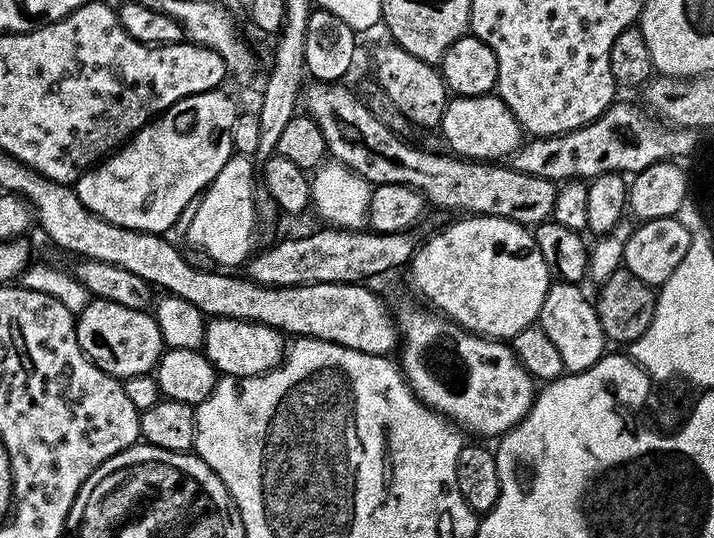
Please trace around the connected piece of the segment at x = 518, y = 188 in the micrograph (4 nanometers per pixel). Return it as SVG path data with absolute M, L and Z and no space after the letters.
M312 82L307 85L307 115L318 122L318 130L322 130L322 138L326 138L328 156L351 172L357 172L363 180L375 186L378 184L401 184L417 188L425 201L436 208L445 208L452 214L471 214L473 216L501 216L513 220L516 224L535 226L545 223L554 210L554 202L558 191L557 185L546 178L534 178L530 174L522 174L510 166L500 162L485 162L461 158L455 154L439 156L436 152L423 152L412 144L407 144L400 136L395 136L354 93L339 83Z

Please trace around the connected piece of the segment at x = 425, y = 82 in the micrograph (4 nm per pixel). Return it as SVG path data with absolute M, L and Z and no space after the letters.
M395 42L380 44L372 60L381 88L395 108L410 122L424 128L439 127L450 99L443 73L435 66L406 54Z

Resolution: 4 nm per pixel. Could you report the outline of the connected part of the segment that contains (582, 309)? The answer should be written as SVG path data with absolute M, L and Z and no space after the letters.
M549 283L548 293L542 302L538 325L550 338L564 363L565 373L590 370L606 354L606 337L602 322L596 313L595 303L583 292L580 284Z

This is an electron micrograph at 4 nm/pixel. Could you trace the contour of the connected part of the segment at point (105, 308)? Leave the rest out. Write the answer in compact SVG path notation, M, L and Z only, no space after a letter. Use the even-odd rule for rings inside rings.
M95 298L89 299L88 304L76 316L76 337L78 346L82 346L88 359L98 365L103 372L116 377L121 382L125 382L132 376L151 373L166 351L158 322L151 311L130 309L129 306L118 305L117 302Z

